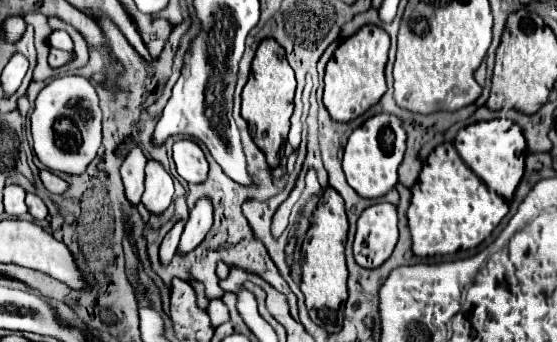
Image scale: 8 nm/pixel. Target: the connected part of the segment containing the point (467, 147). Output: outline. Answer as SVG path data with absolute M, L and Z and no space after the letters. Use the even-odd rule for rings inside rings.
M507 118L475 122L475 124L469 124L463 130L459 130L453 144L455 144L459 156L465 160L465 164L489 188L493 188L501 196L503 196L503 190L511 192L511 196L513 196L513 192L523 176L525 156L527 156L527 144L525 144L525 136L523 136L521 126L517 126L513 120L507 120ZM503 152L505 152L505 158L503 158ZM503 168L505 168L505 172L503 172Z

